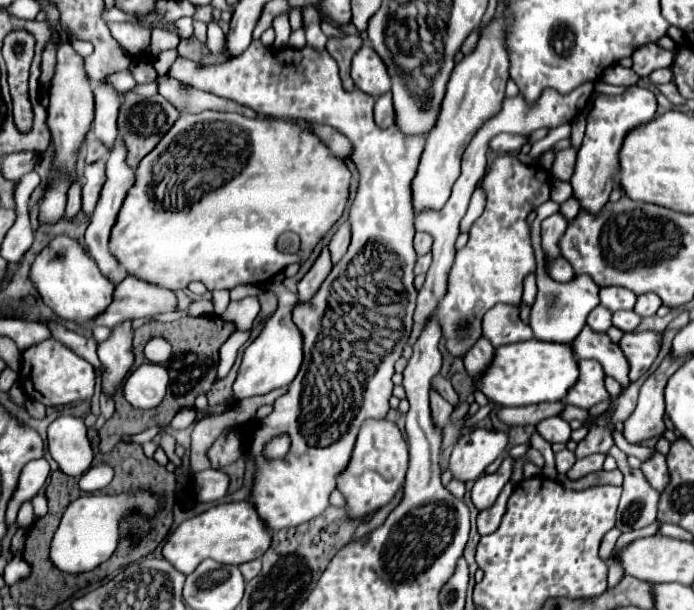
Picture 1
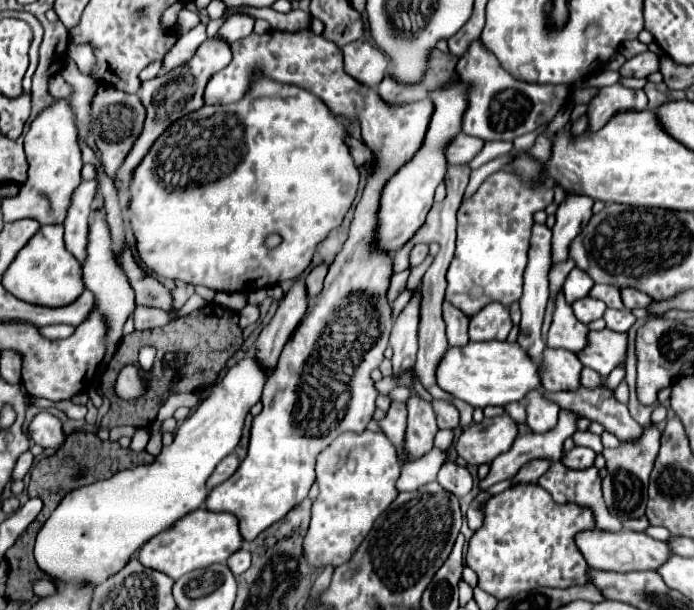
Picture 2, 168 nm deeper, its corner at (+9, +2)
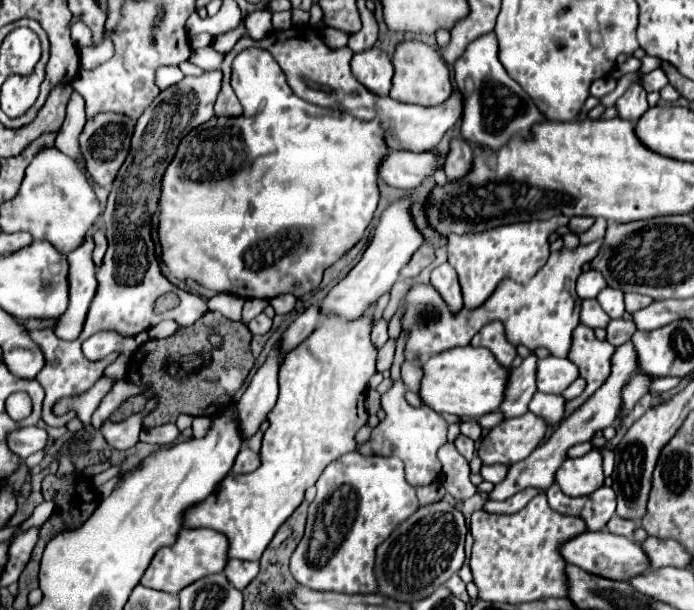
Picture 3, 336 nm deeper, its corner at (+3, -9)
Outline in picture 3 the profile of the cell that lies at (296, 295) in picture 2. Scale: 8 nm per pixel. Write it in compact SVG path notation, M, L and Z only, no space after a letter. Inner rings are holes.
M275 346L269 358L265 360L265 364L255 372L241 400L235 404L235 420L239 422L239 432L243 432L245 440L249 440L259 430L261 422L275 406L279 392L277 384L279 366L281 366L279 346Z

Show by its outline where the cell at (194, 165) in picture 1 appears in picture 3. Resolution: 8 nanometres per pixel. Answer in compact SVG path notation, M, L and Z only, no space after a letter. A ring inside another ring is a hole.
M245 48L239 52L239 56L233 60L233 74L231 74L231 86L243 107L243 114L239 118L211 118L209 122L201 124L199 128L191 130L179 144L179 150L169 164L165 176L163 176L163 190L159 200L159 240L163 250L163 262L167 264L169 272L177 276L179 280L195 280L201 286L215 290L215 292L229 292L237 294L241 298L265 298L271 300L279 294L293 294L303 296L321 284L323 272L335 264L343 254L347 254L363 236L367 226L373 220L373 214L379 204L379 186L377 186L377 172L379 172L379 160L387 156L387 144L383 134L383 124L379 120L359 120L353 118L347 112L335 110L335 108L321 108L315 104L309 104L293 94L289 84L285 82L285 74L279 68L279 64L273 60L273 56L263 48Z

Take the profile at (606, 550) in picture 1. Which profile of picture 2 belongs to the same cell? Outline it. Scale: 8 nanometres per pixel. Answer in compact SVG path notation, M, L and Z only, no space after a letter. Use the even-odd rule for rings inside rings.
M561 461L553 463L545 475L537 481L543 489L547 489L557 503L577 503L587 505L595 513L597 529L601 531L621 531L623 523L613 517L601 495L601 479L599 469L569 469Z

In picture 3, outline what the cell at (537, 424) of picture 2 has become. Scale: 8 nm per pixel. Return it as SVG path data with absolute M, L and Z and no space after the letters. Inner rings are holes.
M535 392L533 400L529 402L529 410L541 418L545 418L551 426L557 426L561 416L563 416L563 406L565 406L565 398L563 396L555 396L555 394L543 394L543 392Z

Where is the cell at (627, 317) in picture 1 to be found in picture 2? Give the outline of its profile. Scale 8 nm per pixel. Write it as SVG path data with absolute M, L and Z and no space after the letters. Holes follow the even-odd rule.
M607 309L603 319L607 321L607 329L613 329L613 331L623 331L627 333L631 329L631 325L635 323L635 315L629 311L629 309Z

